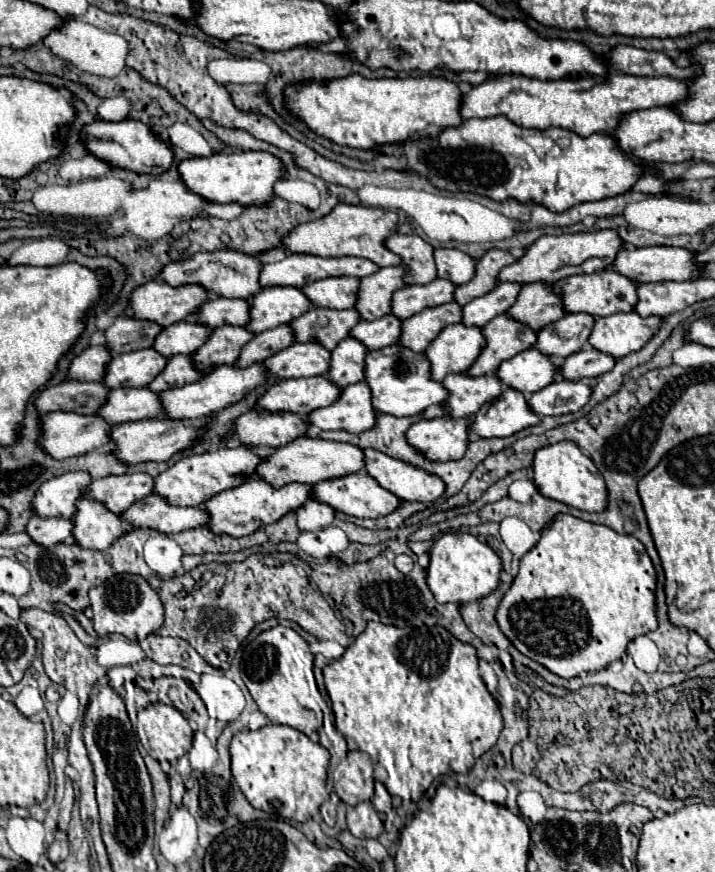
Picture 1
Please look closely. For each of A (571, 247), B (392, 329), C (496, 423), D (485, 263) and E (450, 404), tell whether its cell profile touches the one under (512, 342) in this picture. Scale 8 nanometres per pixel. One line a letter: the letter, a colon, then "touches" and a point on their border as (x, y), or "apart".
A: apart
B: apart
C: apart
D: apart
E: touches (478, 376)

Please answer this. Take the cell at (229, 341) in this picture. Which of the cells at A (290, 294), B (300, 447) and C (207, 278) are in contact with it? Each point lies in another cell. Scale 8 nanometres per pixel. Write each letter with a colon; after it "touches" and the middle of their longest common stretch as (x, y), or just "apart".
A: touches (248, 330)
B: apart
C: apart

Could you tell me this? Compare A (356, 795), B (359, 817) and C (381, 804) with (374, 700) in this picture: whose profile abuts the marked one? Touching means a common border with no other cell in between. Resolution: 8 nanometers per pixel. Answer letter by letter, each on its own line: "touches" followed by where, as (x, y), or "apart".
A: touches (372, 761)
B: apart
C: touches (384, 786)

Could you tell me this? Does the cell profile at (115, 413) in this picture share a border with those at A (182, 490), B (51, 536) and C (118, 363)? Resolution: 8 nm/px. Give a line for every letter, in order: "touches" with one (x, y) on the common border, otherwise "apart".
A: apart
B: apart
C: touches (128, 387)

